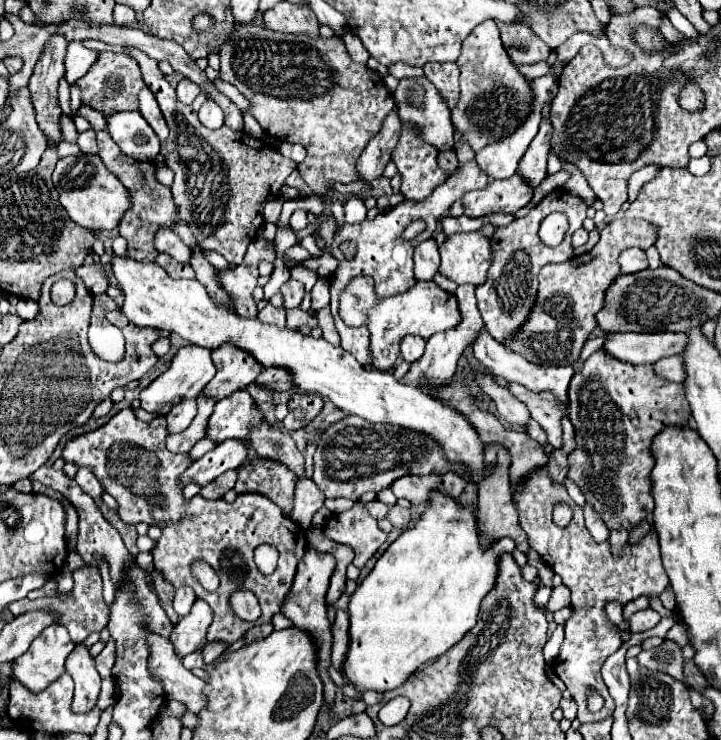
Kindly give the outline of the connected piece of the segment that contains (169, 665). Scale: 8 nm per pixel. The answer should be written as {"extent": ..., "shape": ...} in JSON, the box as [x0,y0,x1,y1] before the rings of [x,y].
{"extent":[146,629,206,713],"shape":[[[148,629],[146,645],[150,649],[150,675],[164,685],[166,697],[184,703],[192,713],[200,713],[206,707],[206,681],[198,679],[192,671],[182,667],[168,637],[162,637]]]}

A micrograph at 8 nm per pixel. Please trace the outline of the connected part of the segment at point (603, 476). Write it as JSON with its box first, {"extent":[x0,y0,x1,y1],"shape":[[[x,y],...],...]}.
{"extent":[568,351,690,531],"shape":[[[596,351],[588,357],[582,371],[572,377],[568,399],[568,417],[576,431],[576,449],[568,453],[568,477],[580,487],[586,497],[586,503],[594,507],[594,511],[600,515],[608,529],[630,531],[640,521],[644,521],[654,509],[654,501],[650,497],[650,471],[654,467],[654,459],[650,455],[652,437],[660,433],[660,429],[664,429],[666,425],[688,423],[690,405],[686,401],[684,387],[680,383],[672,383],[658,377],[652,365],[628,365],[622,361],[614,361],[614,357],[604,357],[604,353]]]}

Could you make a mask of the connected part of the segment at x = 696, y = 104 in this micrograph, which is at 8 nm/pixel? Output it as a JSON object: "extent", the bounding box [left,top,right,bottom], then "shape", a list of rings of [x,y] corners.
{"extent":[680,85,704,109],"shape":[[[686,85],[684,93],[680,93],[680,105],[684,105],[686,109],[702,109],[704,105],[704,97],[700,93],[700,89],[696,89],[696,85]]]}

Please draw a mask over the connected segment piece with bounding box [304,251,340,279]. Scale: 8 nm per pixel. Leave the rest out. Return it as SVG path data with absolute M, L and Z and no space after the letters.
M324 251L318 259L308 259L308 261L304 261L304 267L308 267L308 269L314 269L322 279L326 279L328 275L332 275L334 273L334 269L338 269L338 259L334 259L328 251Z

